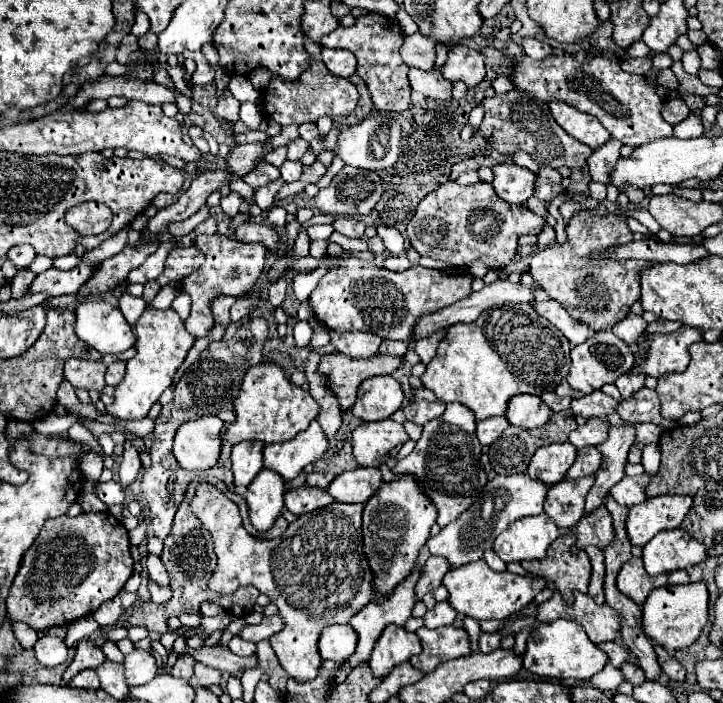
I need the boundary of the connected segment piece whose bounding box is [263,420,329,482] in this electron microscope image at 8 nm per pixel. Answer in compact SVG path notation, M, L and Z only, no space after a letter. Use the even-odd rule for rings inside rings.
M313 420L305 432L299 432L293 440L281 444L269 444L263 448L263 468L277 472L285 482L299 476L307 466L323 458L329 442Z

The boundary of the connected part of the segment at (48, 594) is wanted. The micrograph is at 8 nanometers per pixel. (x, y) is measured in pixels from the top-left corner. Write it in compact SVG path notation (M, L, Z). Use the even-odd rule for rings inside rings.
M111 512L47 520L37 540L25 552L11 584L5 600L9 618L41 630L89 616L103 602L117 596L133 574L129 546L125 526Z

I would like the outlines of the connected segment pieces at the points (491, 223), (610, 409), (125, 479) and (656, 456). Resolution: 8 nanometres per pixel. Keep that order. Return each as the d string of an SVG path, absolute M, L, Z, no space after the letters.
M445 182L419 202L413 220L407 224L407 238L421 256L441 260L453 268L469 268L469 264L475 260L483 260L487 268L503 268L513 260L517 252L519 236L539 234L543 226L545 226L545 218L533 214L523 204L505 204L505 200L495 196L493 186L487 182L477 182L471 186L459 186L457 182Z
M601 390L587 394L583 398L577 398L571 402L571 410L575 416L583 416L583 418L603 418L609 416L617 410L617 400L603 394Z
M125 440L125 444L123 444L123 462L119 464L119 482L123 486L129 486L135 480L139 470L141 470L139 452L129 440Z
M651 443L645 446L642 452L641 463L645 473L653 476L657 474L661 463L661 452L658 443Z

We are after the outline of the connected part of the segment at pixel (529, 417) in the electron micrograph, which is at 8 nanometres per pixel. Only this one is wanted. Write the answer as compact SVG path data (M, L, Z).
M517 394L507 404L505 418L513 426L521 428L537 428L543 426L551 416L551 410L541 402L539 396L531 394Z

